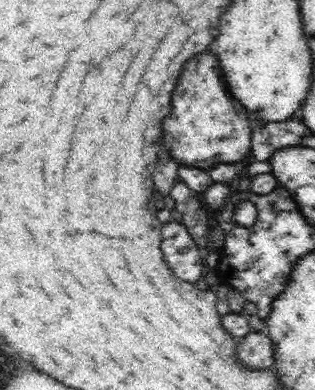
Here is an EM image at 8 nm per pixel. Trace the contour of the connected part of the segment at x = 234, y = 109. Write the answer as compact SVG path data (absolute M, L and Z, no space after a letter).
M205 52L187 60L173 94L173 112L163 122L165 148L180 166L210 171L221 163L233 164L249 152L251 128L247 110L243 110L235 98L225 96L227 92L229 90L223 78L223 70L213 52Z

